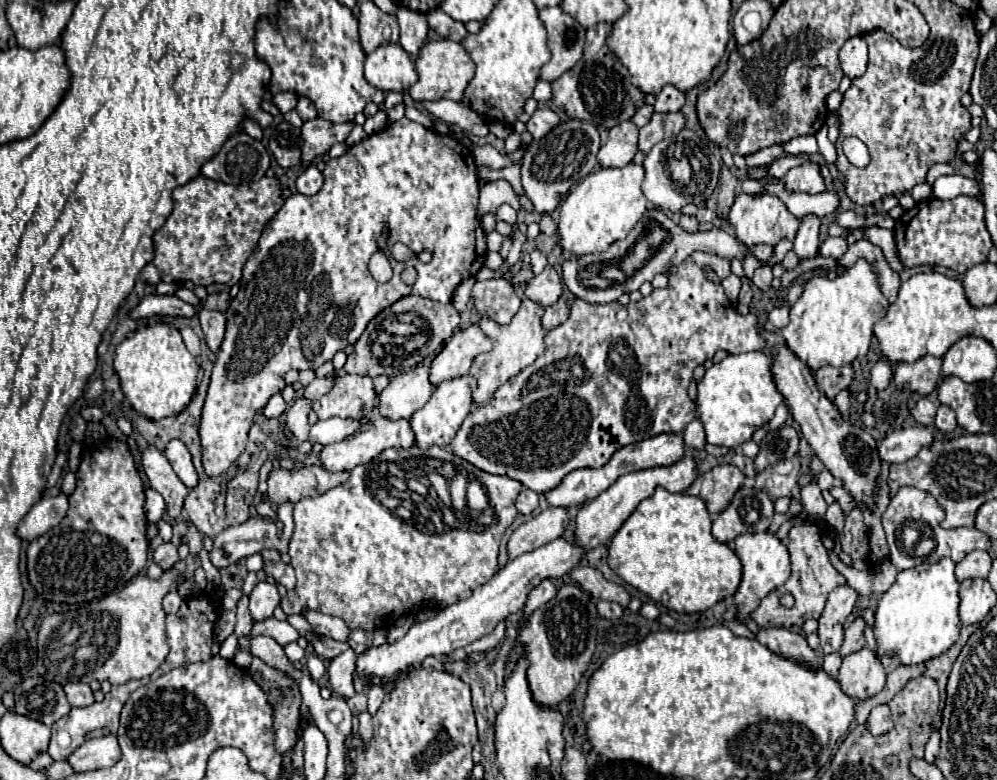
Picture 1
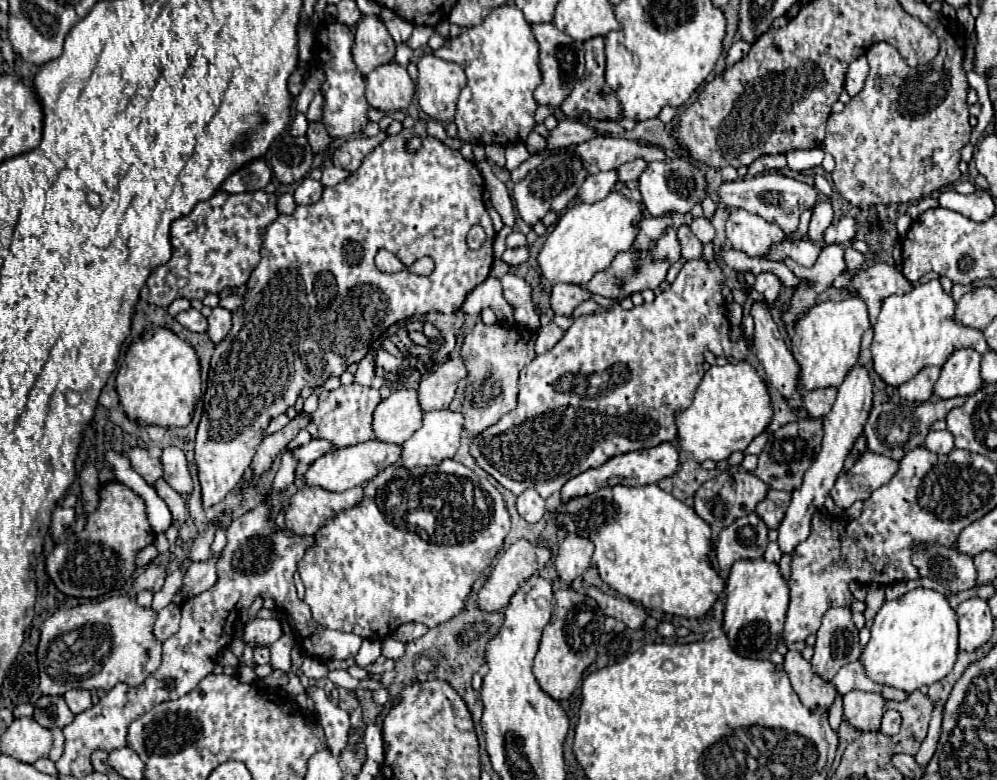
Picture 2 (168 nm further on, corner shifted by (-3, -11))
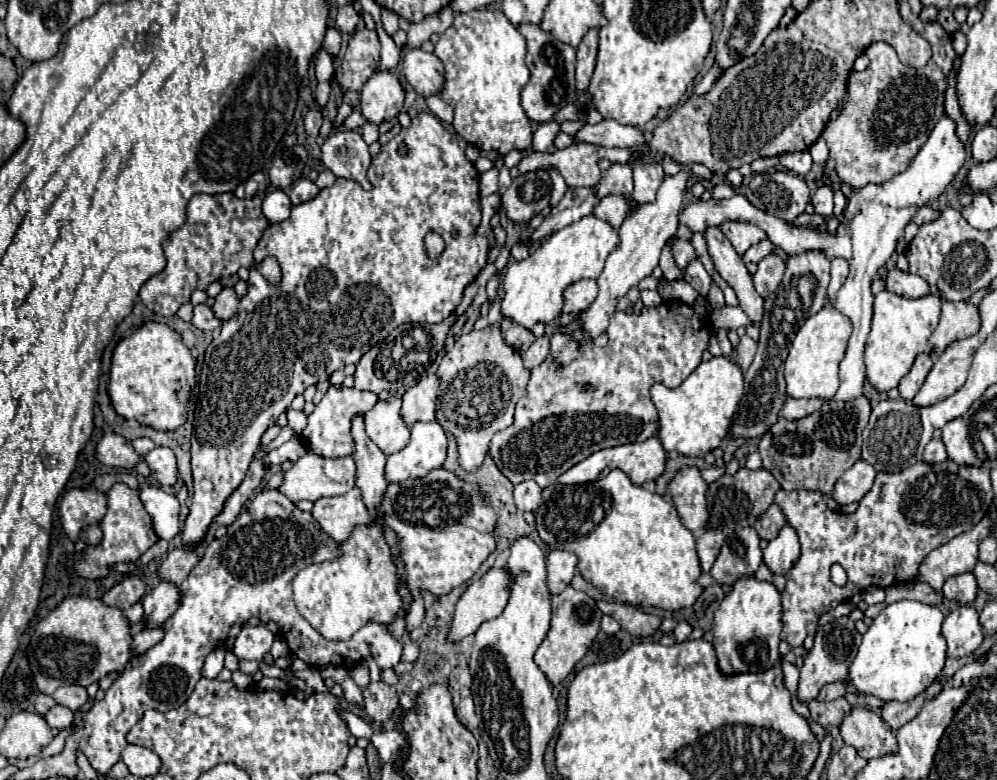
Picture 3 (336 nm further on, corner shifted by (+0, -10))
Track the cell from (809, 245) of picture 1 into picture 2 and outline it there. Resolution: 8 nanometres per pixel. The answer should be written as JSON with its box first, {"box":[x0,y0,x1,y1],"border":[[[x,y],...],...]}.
{"box":[808,201,834,241],"border":[[[818,201],[818,205],[814,205],[812,209],[812,221],[810,221],[810,231],[808,231],[810,239],[812,241],[822,239],[822,233],[832,223],[832,219],[834,219],[834,211],[832,211],[830,201]]]}

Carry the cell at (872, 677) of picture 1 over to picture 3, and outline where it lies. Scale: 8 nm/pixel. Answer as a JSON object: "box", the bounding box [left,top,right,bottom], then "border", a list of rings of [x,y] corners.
{"box":[839,706,897,760],"border":[[[853,706],[839,729],[845,744],[855,746],[857,752],[867,760],[897,754],[895,734],[883,724],[881,716],[869,708]]]}

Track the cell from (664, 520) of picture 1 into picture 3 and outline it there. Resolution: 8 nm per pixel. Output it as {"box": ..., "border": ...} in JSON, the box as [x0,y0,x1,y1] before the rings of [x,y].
{"box":[535,470,703,610],"border":[[[611,470],[605,478],[589,482],[589,484],[575,484],[575,486],[555,484],[551,488],[545,488],[543,490],[543,502],[537,508],[537,512],[535,512],[535,522],[537,522],[537,532],[539,532],[541,540],[549,548],[575,552],[579,556],[579,572],[581,572],[581,576],[585,580],[591,580],[591,584],[595,584],[603,594],[611,596],[617,602],[627,602],[627,604],[633,604],[633,606],[655,606],[655,608],[661,608],[661,610],[681,610],[681,608],[691,608],[697,602],[697,598],[703,594],[703,586],[697,582],[699,576],[701,576],[701,564],[699,564],[699,556],[697,556],[697,548],[695,548],[695,538],[683,526],[675,506],[667,498],[663,498],[659,494],[653,494],[653,492],[641,488],[641,486],[635,486],[627,478],[627,474],[621,472],[621,470]]]}

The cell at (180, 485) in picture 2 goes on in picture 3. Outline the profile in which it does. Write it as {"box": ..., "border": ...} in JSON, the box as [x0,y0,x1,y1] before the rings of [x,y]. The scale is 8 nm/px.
{"box":[145,448,179,486],"border":[[[155,448],[145,456],[145,462],[151,468],[151,474],[157,478],[161,486],[177,486],[179,484],[179,470],[177,460],[171,448]]]}

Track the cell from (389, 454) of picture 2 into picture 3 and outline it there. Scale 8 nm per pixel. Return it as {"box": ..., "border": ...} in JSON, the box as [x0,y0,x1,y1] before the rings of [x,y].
{"box":[281,452,357,500],"border":[[[307,452],[307,456],[299,458],[291,470],[285,472],[281,492],[291,500],[319,500],[325,496],[339,496],[343,492],[349,492],[355,486],[357,480],[357,464],[353,456],[343,456],[343,458],[325,458],[313,452]]]}

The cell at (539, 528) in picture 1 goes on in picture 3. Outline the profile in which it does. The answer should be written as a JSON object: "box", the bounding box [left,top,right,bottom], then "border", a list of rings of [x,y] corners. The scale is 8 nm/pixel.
{"box":[451,566,513,640],"border":[[[507,566],[491,568],[485,576],[471,582],[455,606],[451,640],[463,640],[491,618],[497,618],[509,598],[513,574]]]}

